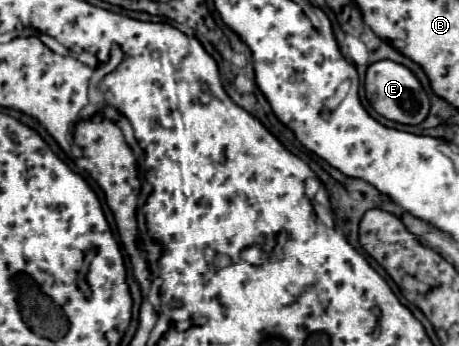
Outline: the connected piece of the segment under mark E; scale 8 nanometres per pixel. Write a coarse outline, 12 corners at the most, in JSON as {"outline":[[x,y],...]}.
{"outline":[[369,65],[365,91],[391,121],[419,125],[429,97],[405,65]]}

